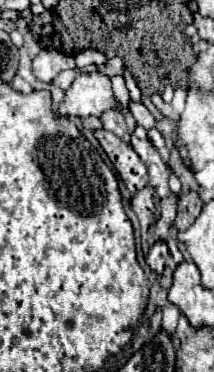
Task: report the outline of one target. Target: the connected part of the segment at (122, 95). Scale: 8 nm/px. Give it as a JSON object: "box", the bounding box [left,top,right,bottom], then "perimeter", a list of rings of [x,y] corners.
{"box":[112,76,130,110],"perimeter":[[[112,76],[112,86],[114,86],[116,100],[122,104],[124,110],[128,110],[130,96],[128,96],[128,90],[126,90],[126,84],[124,84],[124,78],[120,78],[120,76]]]}

